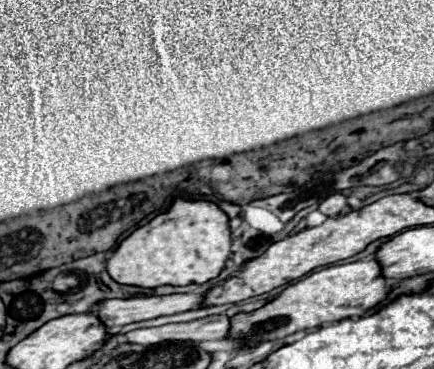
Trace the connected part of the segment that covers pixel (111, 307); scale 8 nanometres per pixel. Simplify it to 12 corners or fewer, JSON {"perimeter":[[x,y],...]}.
{"perimeter":[[205,293],[101,301],[107,325],[129,325],[203,307]]}

